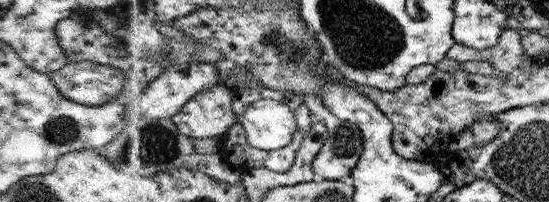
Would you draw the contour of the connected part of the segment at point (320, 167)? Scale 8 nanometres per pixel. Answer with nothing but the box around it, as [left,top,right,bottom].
[305,94,366,181]

